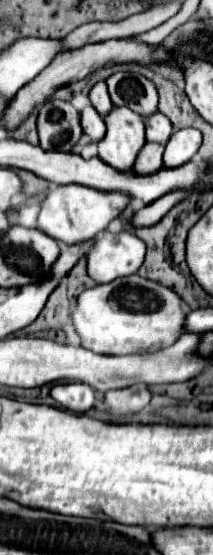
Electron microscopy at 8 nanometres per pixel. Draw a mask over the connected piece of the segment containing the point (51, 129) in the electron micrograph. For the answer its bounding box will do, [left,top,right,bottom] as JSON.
[37,100,81,152]

